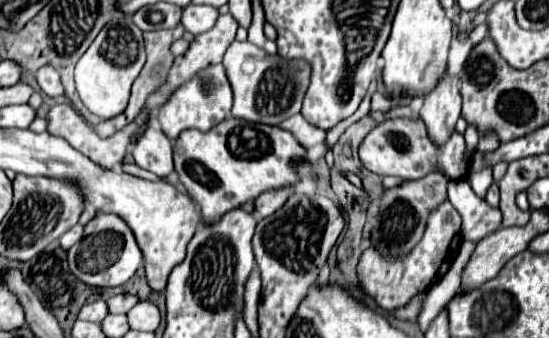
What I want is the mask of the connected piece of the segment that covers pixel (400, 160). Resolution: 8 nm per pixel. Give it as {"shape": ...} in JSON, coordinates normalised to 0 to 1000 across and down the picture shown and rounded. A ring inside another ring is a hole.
{"shape":[[[730,346],[705,352],[683,370],[654,429],[654,470],[672,506],[687,512],[690,524],[719,518],[738,530],[767,530],[787,506],[805,506],[818,530],[843,530],[851,518],[847,494],[858,488],[858,453],[851,447],[847,405],[840,393],[825,388],[825,399],[807,429],[792,429],[781,411],[778,376],[767,352],[730,352]]]}

